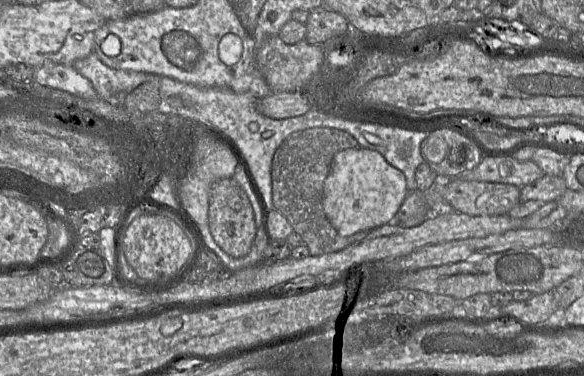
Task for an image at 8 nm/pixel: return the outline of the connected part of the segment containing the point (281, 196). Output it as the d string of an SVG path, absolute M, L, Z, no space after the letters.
M326 127L309 128L289 135L277 148L271 165L272 203L303 240L311 256L338 252L365 238L371 230L363 230L349 237L341 236L327 219L323 210L323 186L329 174L334 155L345 149L360 148L357 140L349 133Z

